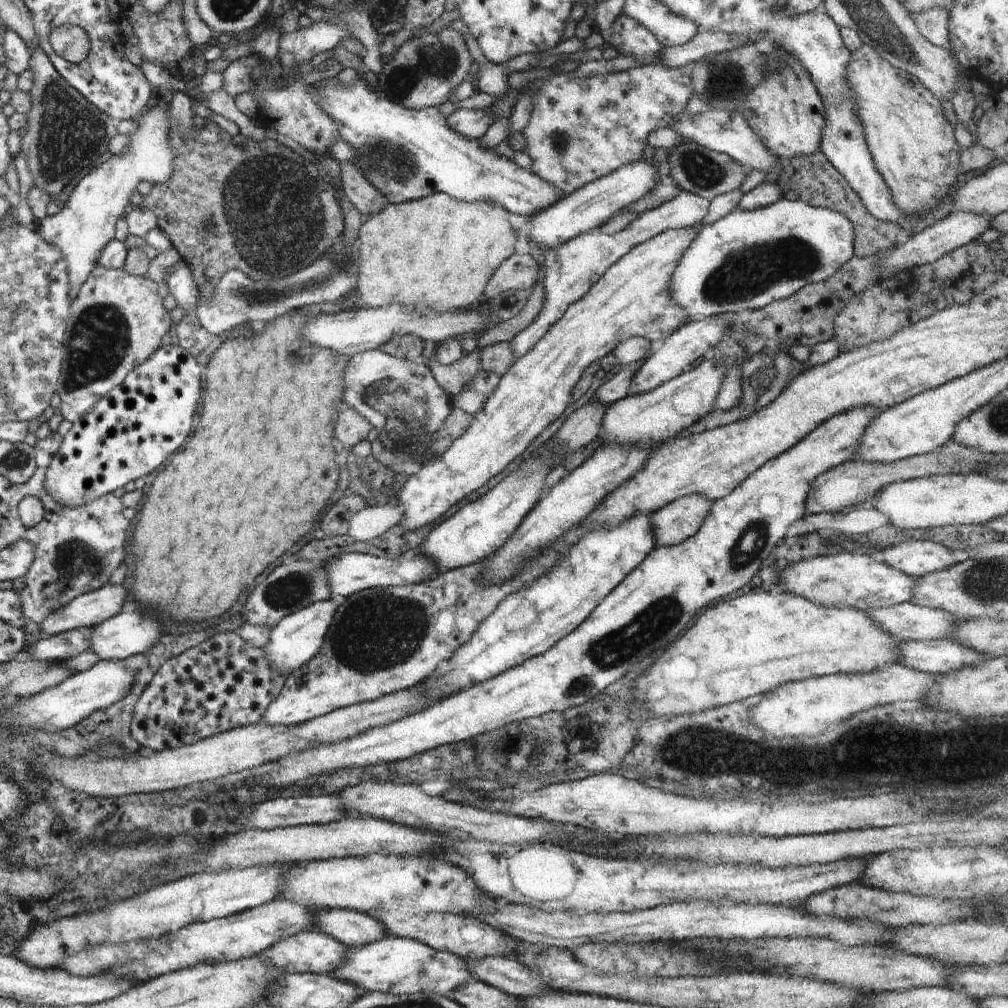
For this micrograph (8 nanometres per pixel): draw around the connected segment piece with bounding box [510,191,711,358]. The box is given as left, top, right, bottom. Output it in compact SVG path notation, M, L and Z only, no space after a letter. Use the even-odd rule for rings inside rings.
M682 191L676 198L638 215L627 227L616 234L602 233L598 228L590 229L563 242L558 248L545 250L542 278L540 278L545 288L545 301L536 320L510 340L517 358L526 354L550 330L550 327L562 318L565 310L573 302L582 298L608 268L618 262L619 258L628 254L635 246L665 230L702 226L710 203L711 201L701 196Z

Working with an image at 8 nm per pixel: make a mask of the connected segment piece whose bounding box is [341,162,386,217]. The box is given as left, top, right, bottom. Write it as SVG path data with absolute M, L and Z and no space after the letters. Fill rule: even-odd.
M350 162L341 166L341 183L348 200L366 217L378 214L386 205L382 193Z

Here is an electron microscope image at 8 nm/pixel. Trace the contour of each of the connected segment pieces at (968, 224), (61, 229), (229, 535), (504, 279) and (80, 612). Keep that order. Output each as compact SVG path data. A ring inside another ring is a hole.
M955 210L947 217L937 220L930 228L926 228L919 234L910 237L905 244L886 251L879 260L882 274L887 276L896 275L900 271L937 261L941 256L947 255L958 247L976 241L979 238L978 236L982 236L988 228L991 228L991 218L992 216L986 213Z
M158 102L156 106L145 114L143 121L140 124L138 123L138 130L129 134L132 139L129 151L122 156L112 155L107 162L95 165L82 180L79 180L66 205L61 208L60 212L52 216L46 215L40 221L37 231L45 238L46 242L53 244L61 251L62 258L65 259L69 271L69 287L75 293L84 284L84 281L93 272L94 268L98 266L100 252L110 240L116 237L116 224L124 216L126 205L130 204L130 202L132 203L130 197L136 191L138 183L146 181L155 185L156 183L162 184L169 181L173 173L174 158L173 148L169 143L169 128L172 126L170 124L171 119L170 104Z
M292 311L291 314L279 316L266 324L264 334L254 334L252 338L238 337L235 339L226 339L213 353L207 364L205 394L202 397L202 407L200 408L199 418L196 420L198 428L194 436L186 443L178 454L174 454L170 464L160 472L148 493L148 502L144 504L140 512L140 520L134 530L134 596L140 600L140 604L146 604L150 608L164 608L168 614L176 614L188 620L202 620L202 618L214 618L226 612L238 598L238 594L258 576L262 574L270 564L278 560L286 550L290 550L304 534L308 534L314 528L314 522L318 516L324 512L332 492L336 490L338 482L338 466L334 462L334 422L339 417L340 411L344 408L343 387L345 386L344 377L351 357L334 352L327 348L318 348L312 346L304 336L302 330L309 322L309 318L316 316L309 312ZM206 540L218 542L212 544L220 546L224 550L224 556L220 558L218 566L210 562L208 558L208 546Z
M514 252L494 271L484 289L484 296L490 300L504 291L532 288L539 272L539 264L530 253Z
M110 585L100 590L77 596L68 605L52 613L40 624L49 636L80 627L95 627L121 612L128 590L124 586Z

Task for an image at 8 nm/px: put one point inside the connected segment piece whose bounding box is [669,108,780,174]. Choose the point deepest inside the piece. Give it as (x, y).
(727, 132)

